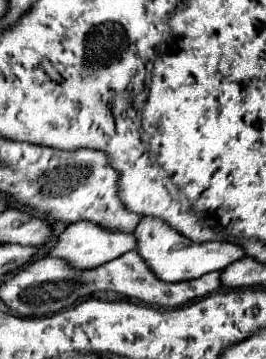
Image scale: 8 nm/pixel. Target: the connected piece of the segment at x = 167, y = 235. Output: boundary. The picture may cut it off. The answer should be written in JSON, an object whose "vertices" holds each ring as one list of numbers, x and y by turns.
{"vertices":[[140,220,138,226,134,228,134,236,136,236,136,252,142,256,150,272,154,272,156,278,168,284,200,278,208,272,226,268,234,260,244,258,242,248,236,244,226,244,226,242,190,244,184,236,178,236,178,232,170,232,170,228,162,224,162,220]]}

